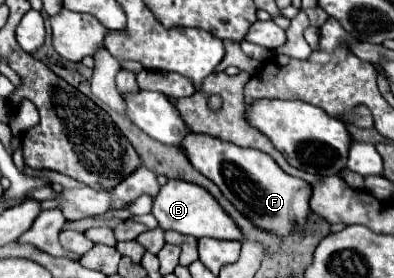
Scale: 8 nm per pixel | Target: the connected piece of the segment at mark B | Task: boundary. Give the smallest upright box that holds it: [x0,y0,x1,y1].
[151,179,241,241]

